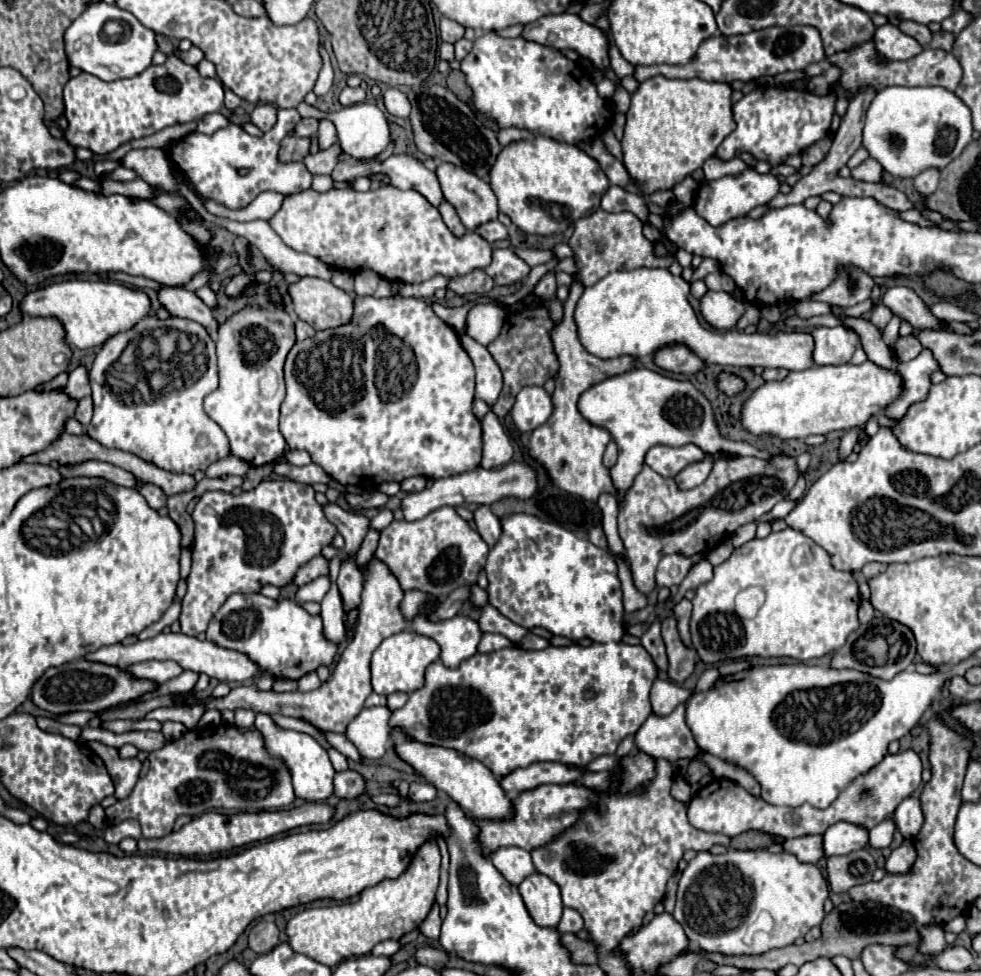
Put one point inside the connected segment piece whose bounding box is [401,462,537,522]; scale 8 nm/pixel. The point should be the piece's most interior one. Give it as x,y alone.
479,486

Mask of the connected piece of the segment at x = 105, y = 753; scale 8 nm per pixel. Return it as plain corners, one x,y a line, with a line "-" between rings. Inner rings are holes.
89,742
89,748
101,756
101,760
107,766
107,772
115,784
115,798
127,798
131,794
131,788
135,786
141,770
141,762
137,758
121,760
117,754
117,748
109,748
99,742

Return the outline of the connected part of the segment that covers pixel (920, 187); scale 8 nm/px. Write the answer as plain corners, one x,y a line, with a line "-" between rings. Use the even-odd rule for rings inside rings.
935,168
927,170
927,172
921,172
915,180
913,180
913,186
915,190
921,194
921,196
929,196
937,190
937,184
939,184
939,172
935,172

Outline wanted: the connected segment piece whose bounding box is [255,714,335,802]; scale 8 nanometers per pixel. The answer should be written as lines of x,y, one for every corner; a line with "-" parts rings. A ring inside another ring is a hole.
257,714
255,728
263,736
263,746
271,758
281,760
289,774
291,774
291,784
295,790
295,796
307,800
307,802
317,802
317,800
327,800
333,794
333,776
335,770
331,766
331,760
327,756
327,750
309,734
305,732
291,732
287,728
275,726
275,722
267,714

